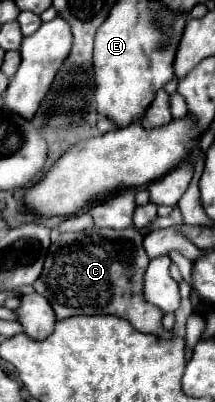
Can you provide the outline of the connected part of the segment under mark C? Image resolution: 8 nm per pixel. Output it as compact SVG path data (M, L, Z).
M93 227L59 235L49 247L43 273L33 287L51 303L57 319L75 315L115 315L127 319L137 331L171 337L173 333L161 327L163 313L155 305L149 305L141 295L147 263L149 257L143 249L143 235L135 227L123 231Z

